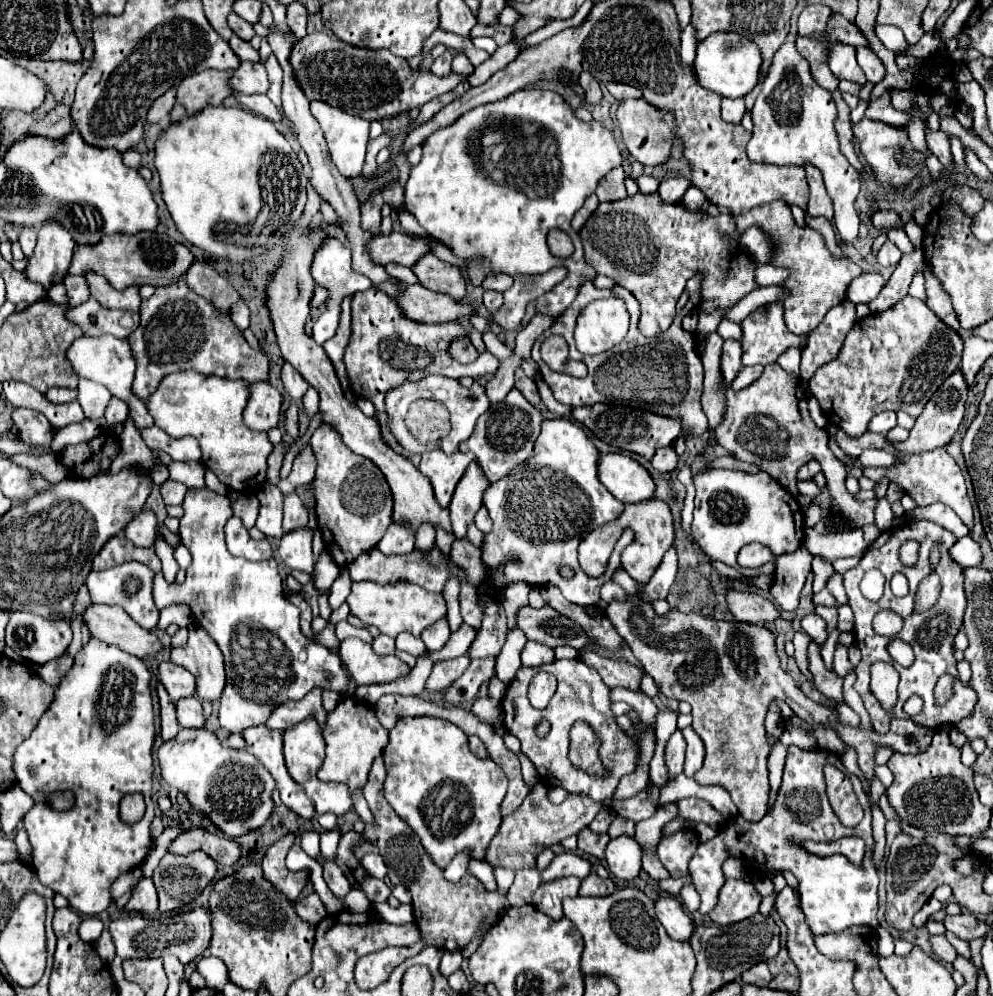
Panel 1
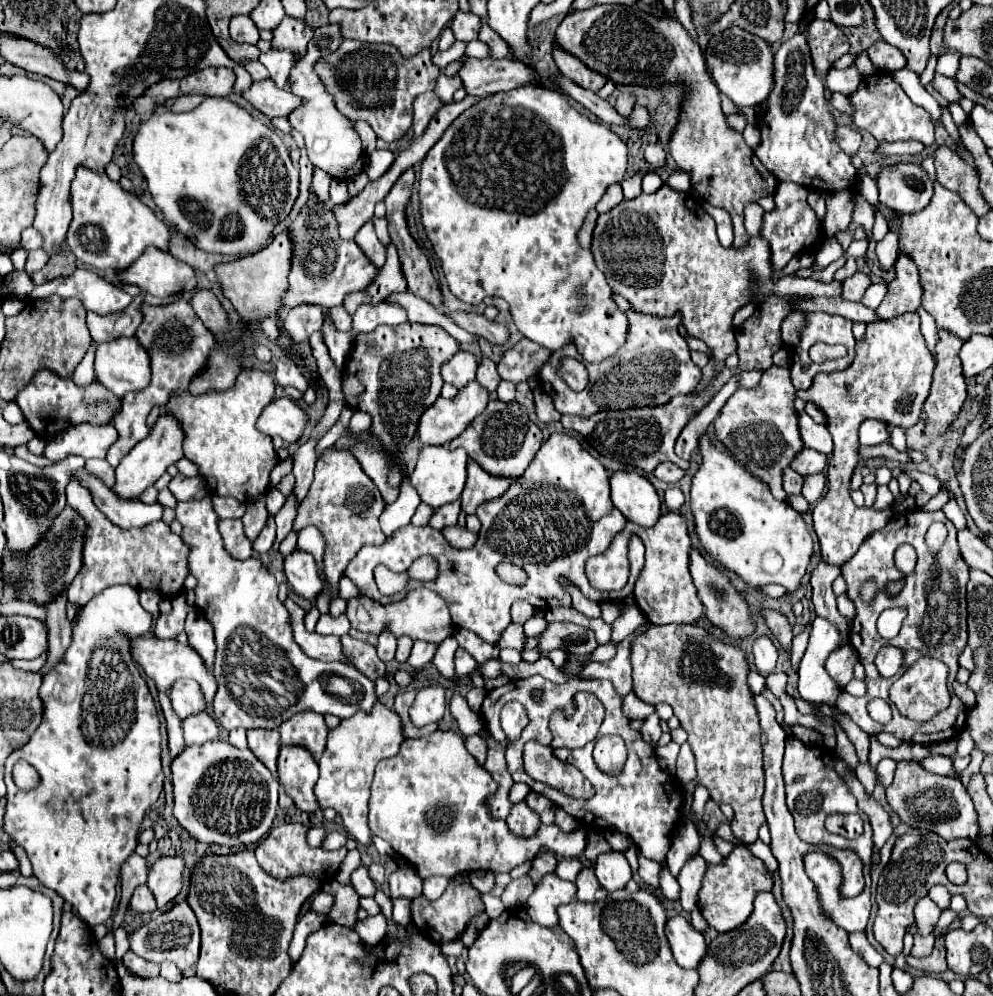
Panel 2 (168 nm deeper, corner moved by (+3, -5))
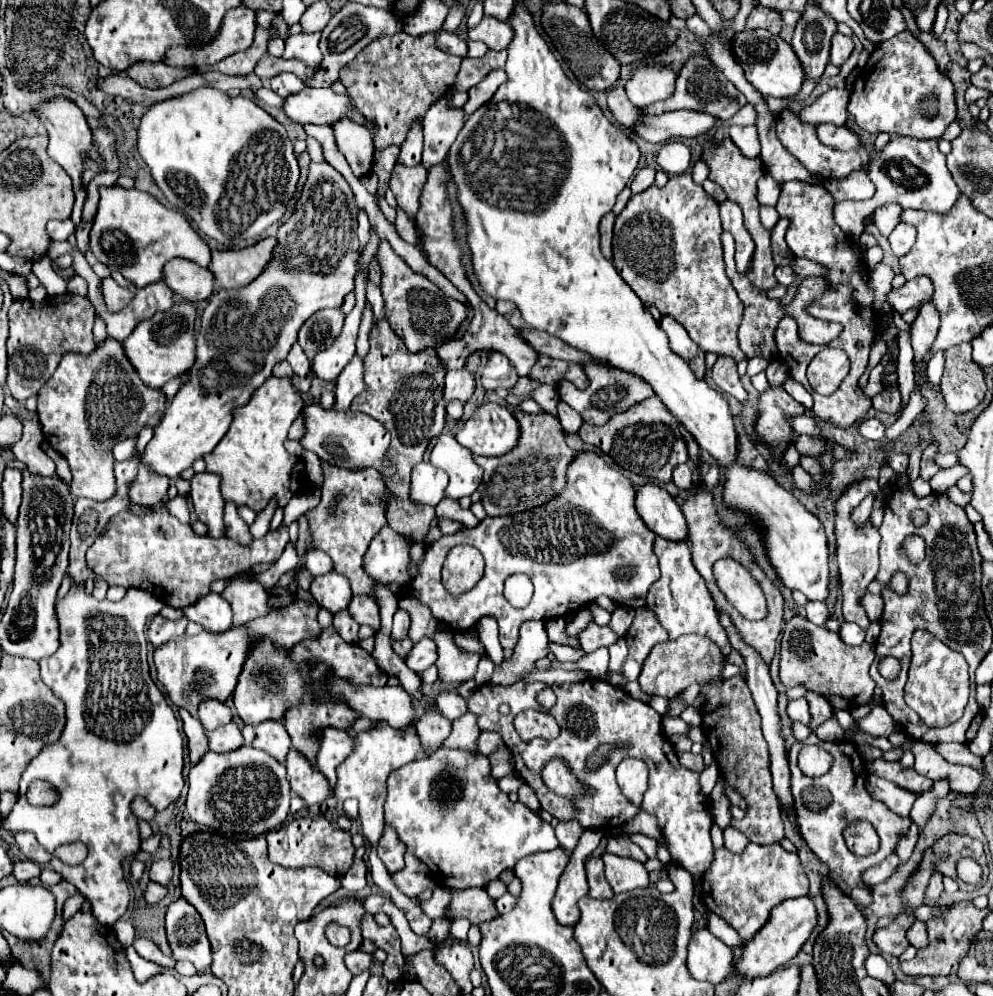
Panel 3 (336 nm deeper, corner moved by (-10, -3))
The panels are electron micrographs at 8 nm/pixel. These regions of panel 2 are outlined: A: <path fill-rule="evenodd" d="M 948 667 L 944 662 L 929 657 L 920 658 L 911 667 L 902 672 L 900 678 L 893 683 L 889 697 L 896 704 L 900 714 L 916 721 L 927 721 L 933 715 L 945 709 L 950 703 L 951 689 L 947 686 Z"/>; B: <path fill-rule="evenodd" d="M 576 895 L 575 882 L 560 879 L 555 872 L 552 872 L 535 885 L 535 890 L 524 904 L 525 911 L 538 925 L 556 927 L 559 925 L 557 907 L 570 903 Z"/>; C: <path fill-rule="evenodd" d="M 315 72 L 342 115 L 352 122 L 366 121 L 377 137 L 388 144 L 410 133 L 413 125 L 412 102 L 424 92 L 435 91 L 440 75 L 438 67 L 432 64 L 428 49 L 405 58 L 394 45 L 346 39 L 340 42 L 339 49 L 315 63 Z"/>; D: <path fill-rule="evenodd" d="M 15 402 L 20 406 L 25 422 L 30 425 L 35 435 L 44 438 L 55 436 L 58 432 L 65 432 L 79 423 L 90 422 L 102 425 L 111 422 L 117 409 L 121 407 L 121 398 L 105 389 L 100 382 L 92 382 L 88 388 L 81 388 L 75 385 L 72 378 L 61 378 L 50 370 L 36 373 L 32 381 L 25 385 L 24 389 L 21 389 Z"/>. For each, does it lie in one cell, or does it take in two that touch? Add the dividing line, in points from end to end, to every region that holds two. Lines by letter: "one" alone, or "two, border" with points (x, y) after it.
A: one
B: one
C: one
D: one

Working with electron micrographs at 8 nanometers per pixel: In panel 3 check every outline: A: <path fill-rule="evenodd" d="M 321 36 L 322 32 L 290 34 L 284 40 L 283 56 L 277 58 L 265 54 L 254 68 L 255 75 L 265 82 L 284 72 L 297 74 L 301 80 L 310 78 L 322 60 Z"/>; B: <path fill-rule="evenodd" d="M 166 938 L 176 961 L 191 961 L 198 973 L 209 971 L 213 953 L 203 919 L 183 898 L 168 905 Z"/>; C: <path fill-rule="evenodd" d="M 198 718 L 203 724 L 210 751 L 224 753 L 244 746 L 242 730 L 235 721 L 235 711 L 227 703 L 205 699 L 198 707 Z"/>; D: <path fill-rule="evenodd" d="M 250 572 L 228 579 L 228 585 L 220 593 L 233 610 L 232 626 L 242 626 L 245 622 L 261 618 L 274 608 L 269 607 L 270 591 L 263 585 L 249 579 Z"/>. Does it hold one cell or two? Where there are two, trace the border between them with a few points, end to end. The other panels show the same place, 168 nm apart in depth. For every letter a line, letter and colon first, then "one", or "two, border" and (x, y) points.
A: two, border (282, 56), (285, 58), (298, 58), (306, 65), (312, 66), (315, 69)
B: one
C: two, border (233, 722), (228, 722), (206, 732)
D: one

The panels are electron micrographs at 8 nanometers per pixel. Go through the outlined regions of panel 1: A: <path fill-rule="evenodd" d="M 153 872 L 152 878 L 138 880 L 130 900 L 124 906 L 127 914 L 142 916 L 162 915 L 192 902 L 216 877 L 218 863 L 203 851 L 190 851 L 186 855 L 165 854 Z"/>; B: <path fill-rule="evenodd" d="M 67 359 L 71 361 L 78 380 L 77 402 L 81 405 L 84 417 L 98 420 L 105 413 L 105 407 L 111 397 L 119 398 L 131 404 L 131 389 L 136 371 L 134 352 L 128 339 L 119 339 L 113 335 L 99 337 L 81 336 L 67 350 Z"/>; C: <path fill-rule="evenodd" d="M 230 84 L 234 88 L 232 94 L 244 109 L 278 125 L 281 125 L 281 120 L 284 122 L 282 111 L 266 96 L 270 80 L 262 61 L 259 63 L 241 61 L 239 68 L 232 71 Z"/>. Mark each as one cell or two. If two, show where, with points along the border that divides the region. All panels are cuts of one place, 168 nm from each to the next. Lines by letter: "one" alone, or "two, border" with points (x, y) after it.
A: two, border (152, 878), (151, 880), (157, 893), (158, 913)
B: two, border (80, 378), (83, 377), (100, 383), (112, 396)
C: two, border (234, 91), (247, 94), (262, 92), (265, 95)

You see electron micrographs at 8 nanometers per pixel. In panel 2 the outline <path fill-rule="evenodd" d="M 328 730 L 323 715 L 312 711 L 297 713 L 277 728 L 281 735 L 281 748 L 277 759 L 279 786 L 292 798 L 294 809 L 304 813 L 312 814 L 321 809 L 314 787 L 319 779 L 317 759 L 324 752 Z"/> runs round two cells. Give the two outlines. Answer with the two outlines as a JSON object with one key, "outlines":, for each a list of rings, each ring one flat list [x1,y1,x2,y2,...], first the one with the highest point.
{"outlines":[[[312,711,297,713,277,728,281,735,281,746,300,745,320,758,327,742,328,730,324,717]],[[300,745,281,746,277,768,279,786,292,798,294,809,308,814,321,809,314,793,319,765,309,750]]]}

